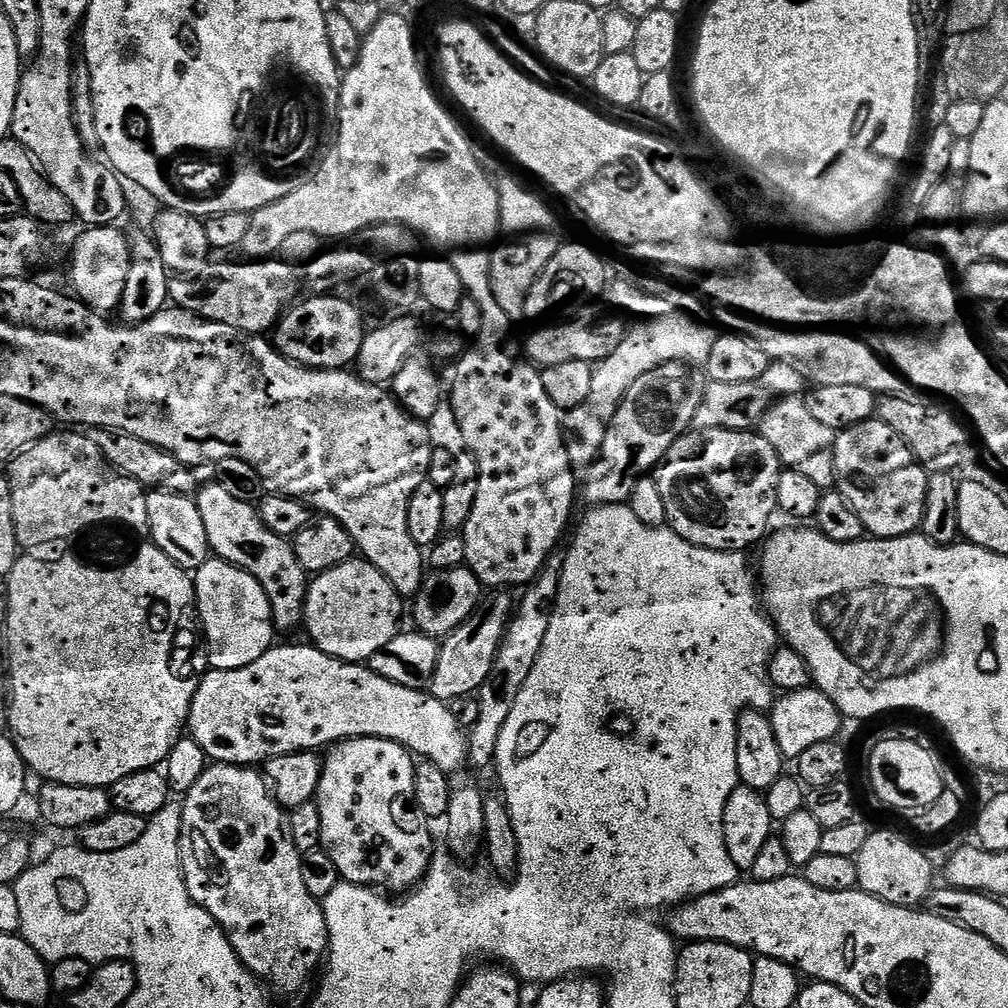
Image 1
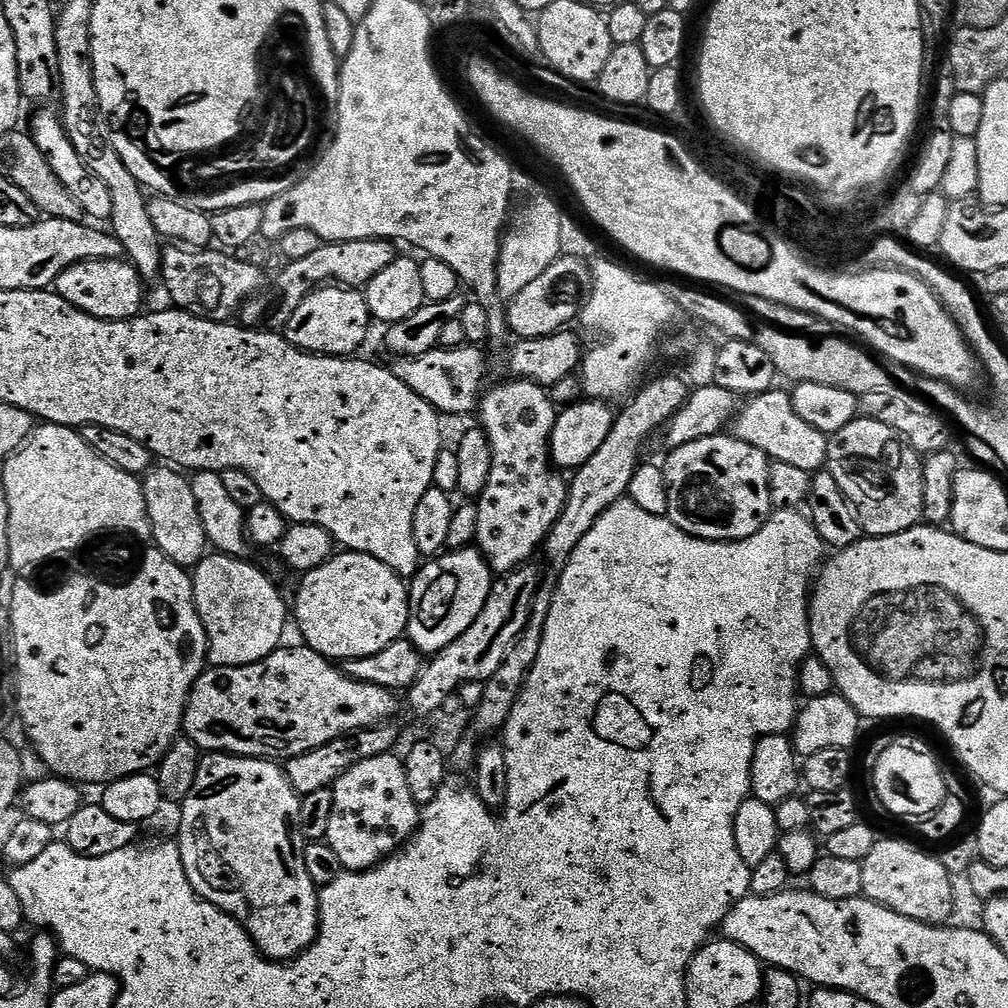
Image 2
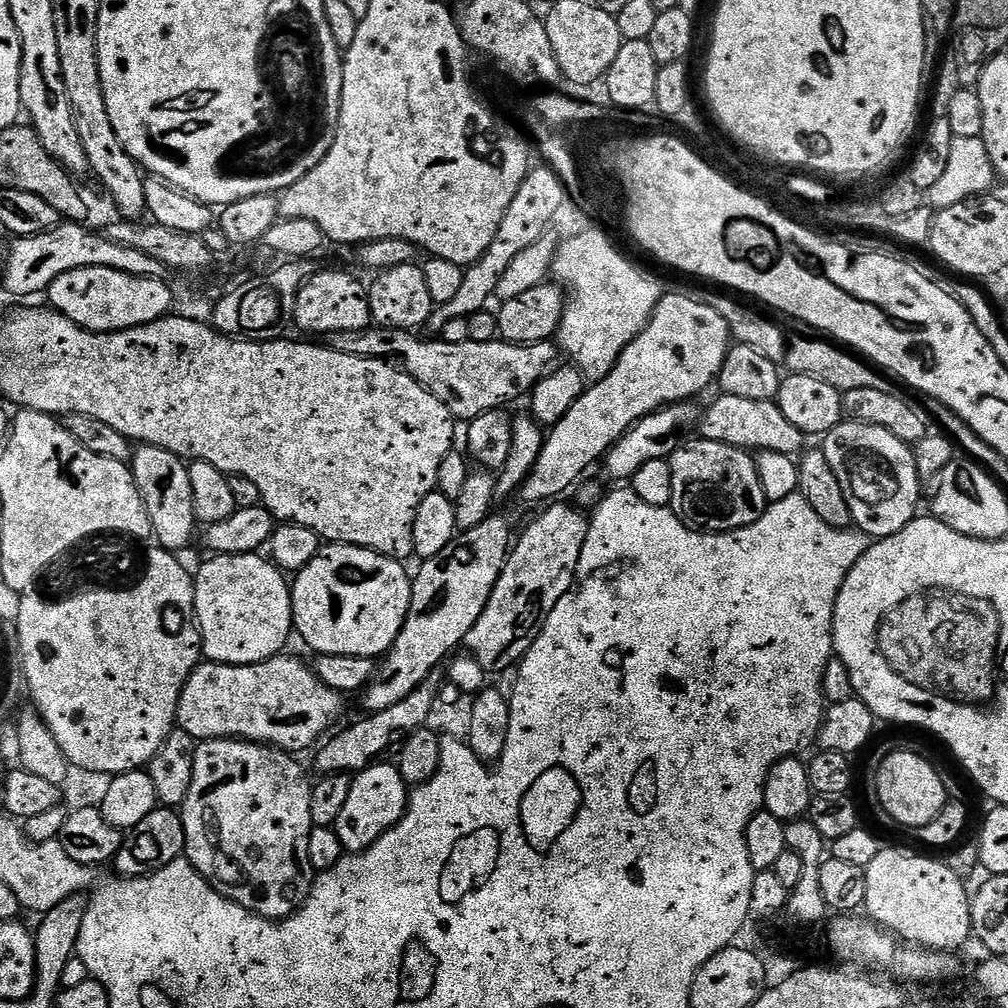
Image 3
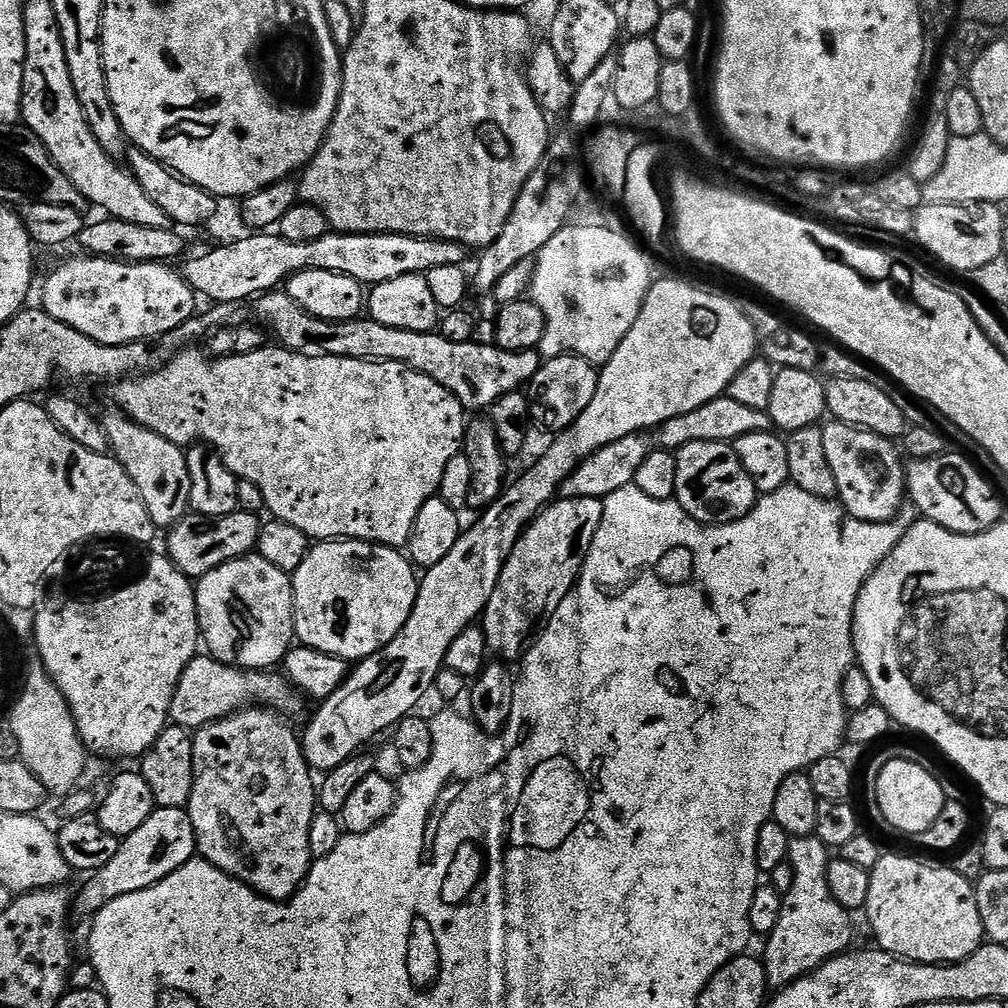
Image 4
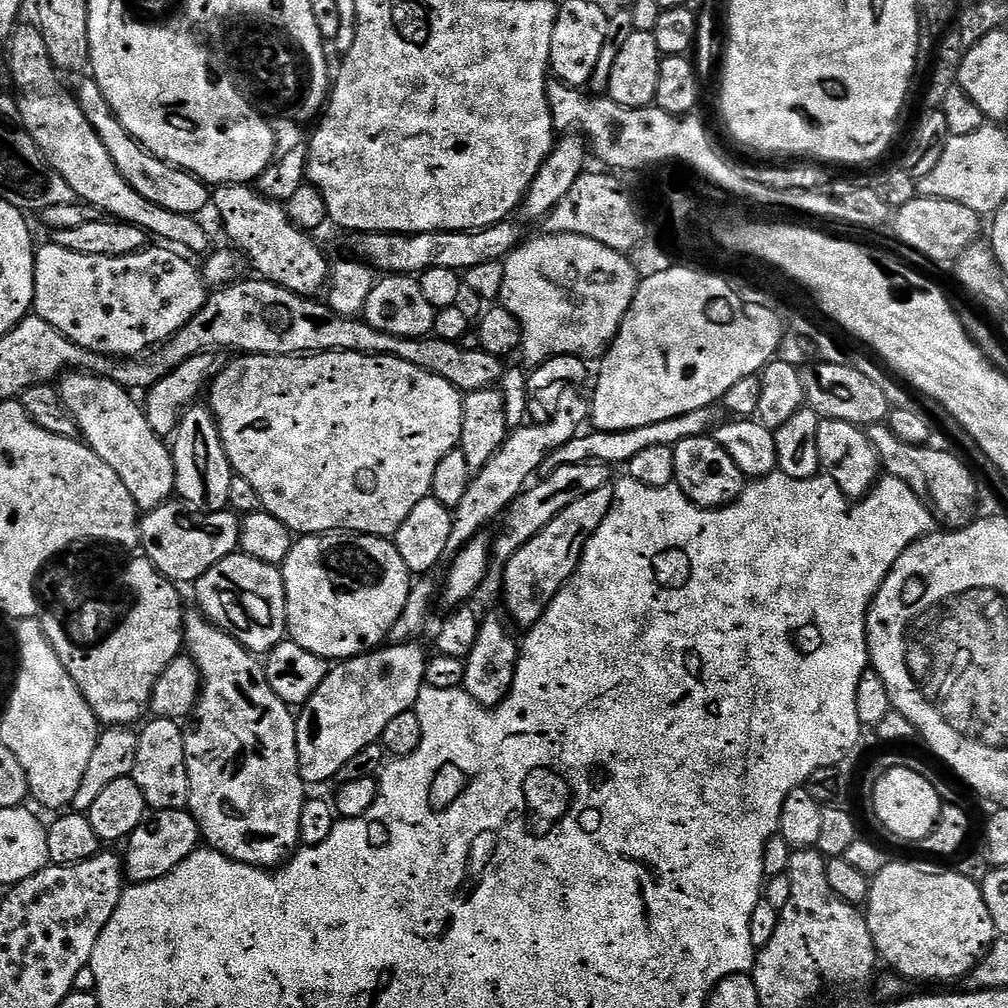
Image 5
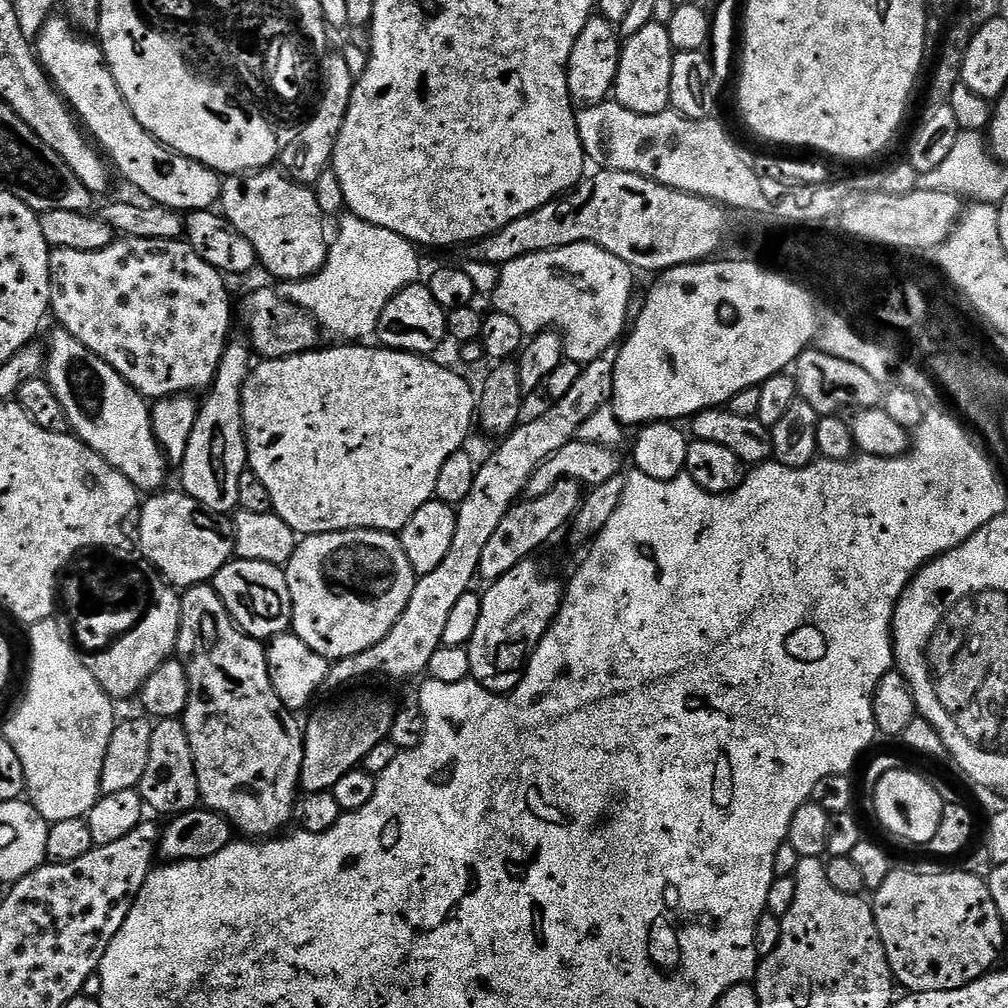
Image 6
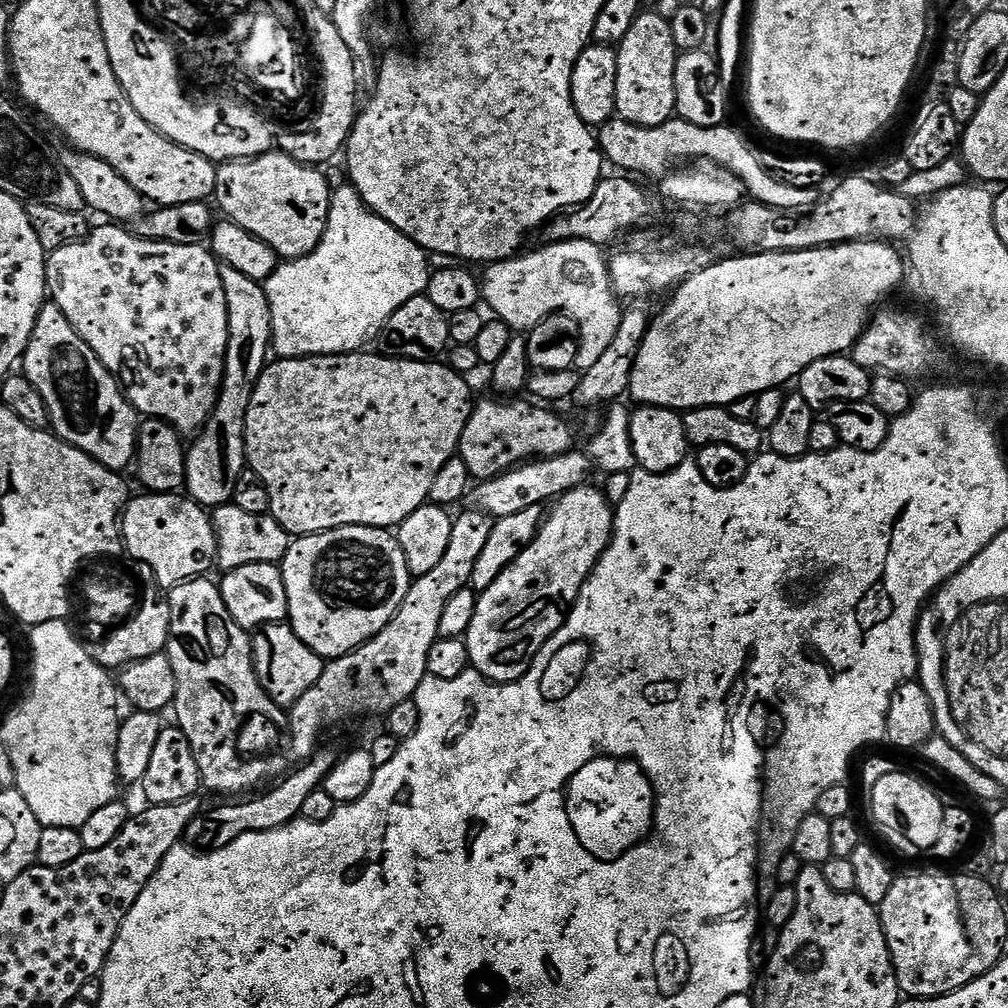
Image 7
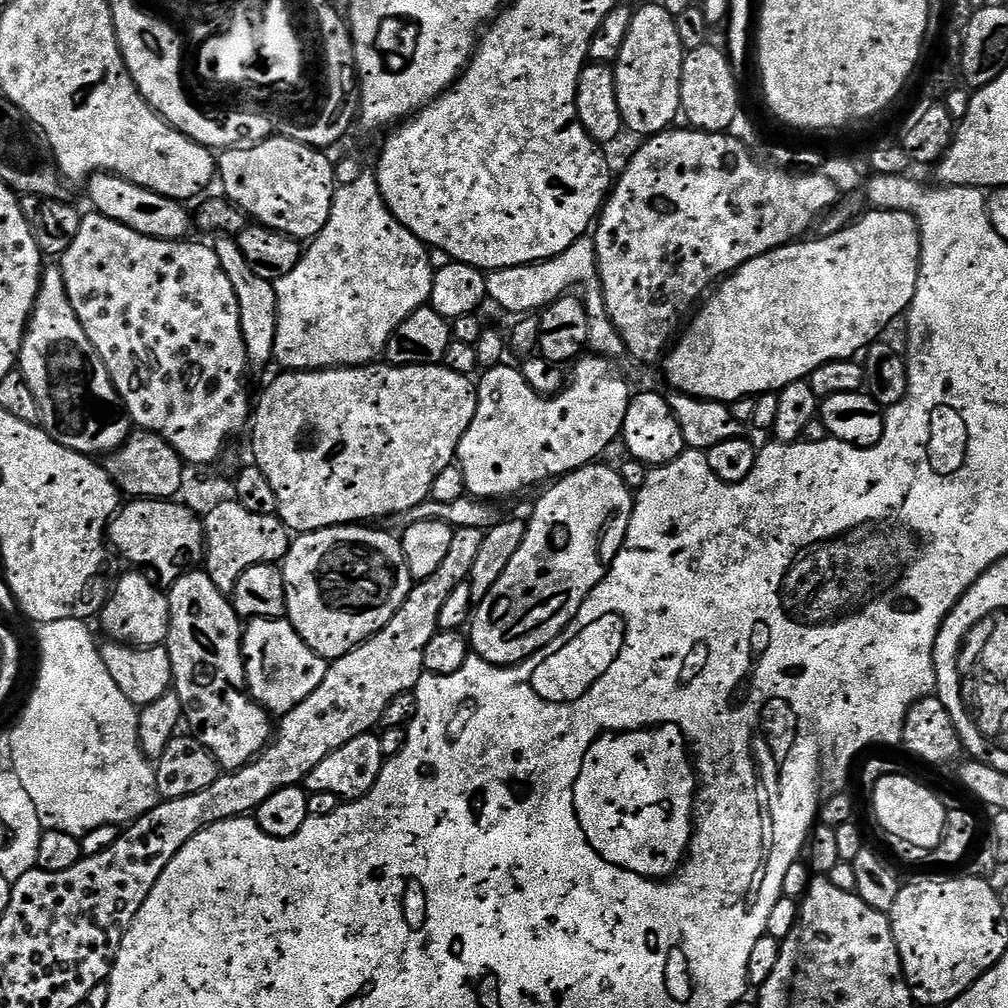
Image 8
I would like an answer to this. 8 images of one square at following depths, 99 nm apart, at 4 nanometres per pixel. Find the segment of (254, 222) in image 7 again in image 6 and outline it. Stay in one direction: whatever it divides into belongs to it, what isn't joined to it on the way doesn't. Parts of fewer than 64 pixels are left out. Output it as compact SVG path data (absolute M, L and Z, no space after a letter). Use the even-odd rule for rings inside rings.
M261 170L247 174L232 174L220 185L219 211L225 220L254 246L259 267L265 268L272 276L277 276L280 282L304 280L320 271L320 267L328 257L329 237L324 237L325 217L320 211L316 193L307 184L296 184L288 179L283 171Z

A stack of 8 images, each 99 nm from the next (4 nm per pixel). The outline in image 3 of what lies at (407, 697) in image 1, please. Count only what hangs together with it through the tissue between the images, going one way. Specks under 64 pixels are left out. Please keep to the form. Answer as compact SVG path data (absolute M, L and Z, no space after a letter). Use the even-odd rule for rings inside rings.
M288 655L257 664L197 664L180 695L177 725L197 742L251 740L289 754L311 749L343 714L345 697L330 690L309 665Z

